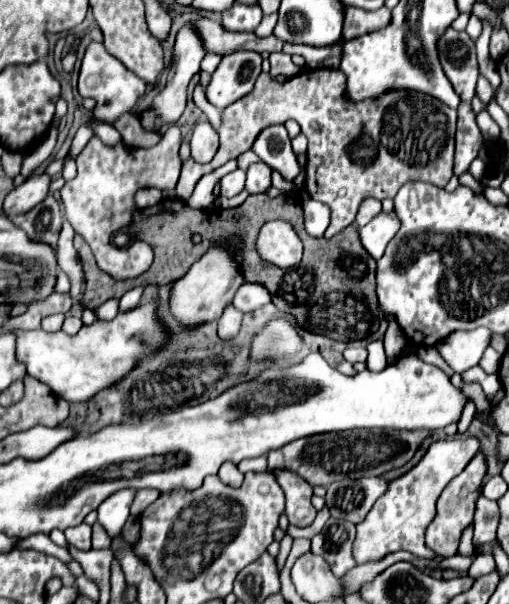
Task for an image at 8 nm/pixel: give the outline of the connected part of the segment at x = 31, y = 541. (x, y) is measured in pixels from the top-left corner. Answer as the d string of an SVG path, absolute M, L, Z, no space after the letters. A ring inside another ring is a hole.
M30 535L30 537L26 537L26 539L22 539L22 541L18 543L18 549L34 549L34 551L40 551L40 553L52 555L52 557L64 561L64 563L72 559L70 553L68 553L66 549L54 545L54 543L50 541L48 535Z

